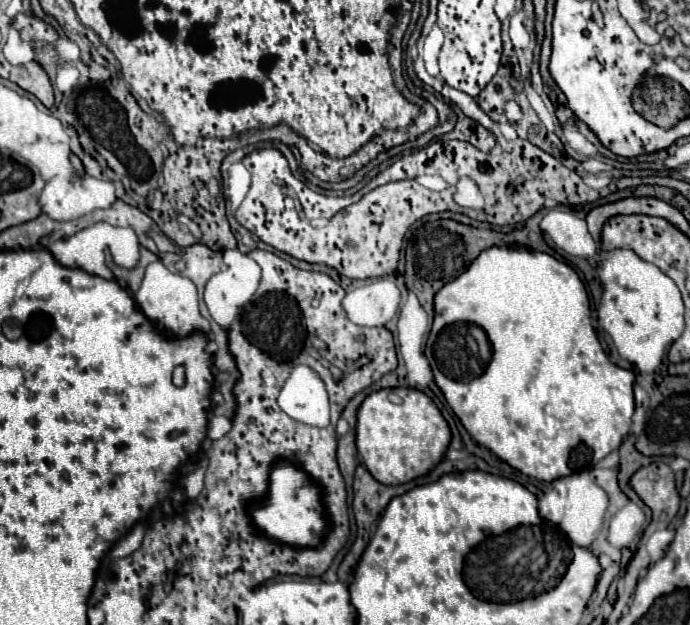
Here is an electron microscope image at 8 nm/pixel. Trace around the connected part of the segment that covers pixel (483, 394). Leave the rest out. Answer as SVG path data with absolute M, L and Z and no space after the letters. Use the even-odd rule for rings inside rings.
M489 247L477 255L477 261L469 265L457 279L445 283L435 293L435 321L427 339L427 351L425 357L429 359L431 371L435 375L435 383L443 391L449 407L459 417L467 433L483 447L491 449L499 459L507 461L513 469L539 479L539 481L555 481L557 477L567 477L569 473L589 471L593 469L603 457L607 457L611 451L619 449L623 437L631 429L631 415L633 415L633 381L635 373L629 369L621 369L603 351L597 333L593 329L592 311L589 309L589 297L587 291L575 273L573 267L557 261L555 257L531 251L525 247Z

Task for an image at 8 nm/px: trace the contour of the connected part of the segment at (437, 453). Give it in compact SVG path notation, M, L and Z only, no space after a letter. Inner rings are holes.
M409 387L381 389L369 393L359 405L355 435L357 451L363 459L363 465L377 481L385 485L399 485L425 475L441 461L451 441L449 425L441 417L437 405L425 393ZM389 393L397 393L401 397L401 403L389 401Z

